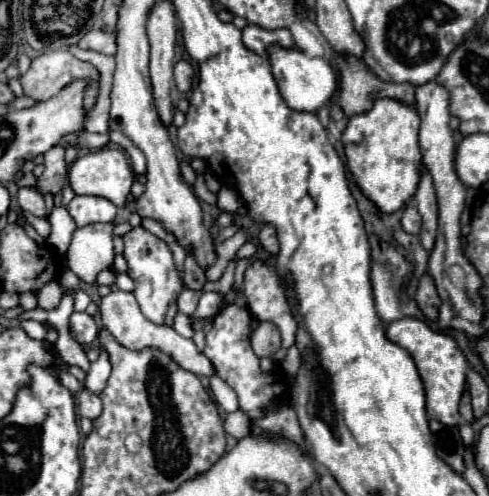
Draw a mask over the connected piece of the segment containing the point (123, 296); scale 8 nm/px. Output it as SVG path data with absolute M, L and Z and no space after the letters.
M112 290L108 296L102 298L100 304L100 314L102 314L102 324L104 328L110 330L110 334L120 342L122 346L130 350L144 350L144 348L158 348L160 352L168 354L176 364L180 364L184 370L198 374L198 376L214 376L214 364L196 348L196 344L190 338L180 336L174 328L170 326L156 326L148 322L148 318L140 312L140 306L134 298L132 292L122 292L122 290Z

